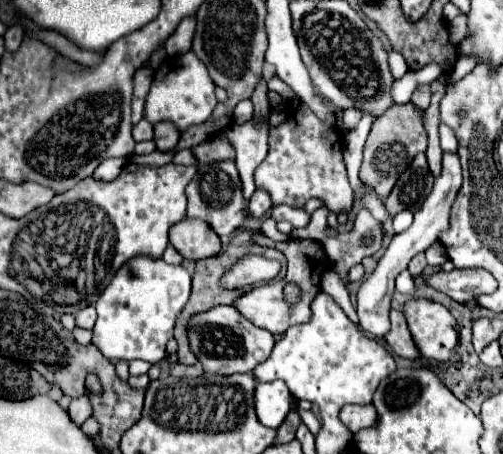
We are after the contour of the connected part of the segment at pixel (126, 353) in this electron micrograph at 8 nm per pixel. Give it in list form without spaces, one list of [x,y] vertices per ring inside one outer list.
[[[137,257],[133,261],[127,261],[113,277],[109,287],[99,295],[95,307],[97,307],[97,323],[93,327],[93,345],[107,355],[109,361],[131,361],[131,359],[143,359],[149,363],[157,363],[165,359],[165,345],[169,339],[173,339],[175,319],[185,307],[191,291],[191,277],[181,265],[167,265],[163,259],[147,259]]]

